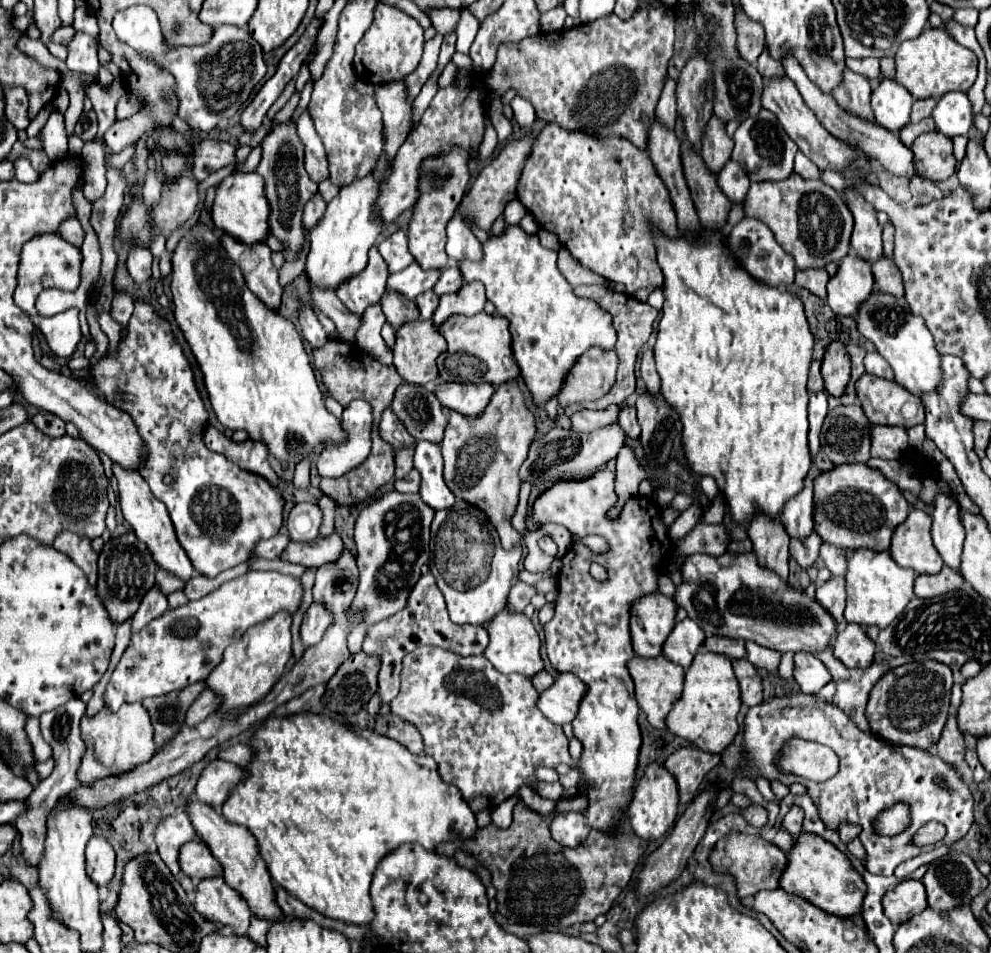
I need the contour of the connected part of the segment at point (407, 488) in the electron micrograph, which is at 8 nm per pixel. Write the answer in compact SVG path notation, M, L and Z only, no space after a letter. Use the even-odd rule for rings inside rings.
M412 469L402 481L396 481L394 487L396 487L396 491L400 491L400 493L418 493L420 481L422 481L420 473L416 473L416 469Z

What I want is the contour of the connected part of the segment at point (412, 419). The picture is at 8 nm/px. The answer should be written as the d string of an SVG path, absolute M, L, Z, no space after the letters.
M402 383L394 391L392 411L408 429L414 439L424 441L442 441L442 433L446 427L446 415L438 397L428 391L424 385Z

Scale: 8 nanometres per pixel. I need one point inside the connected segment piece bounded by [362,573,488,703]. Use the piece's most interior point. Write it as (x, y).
(424, 621)

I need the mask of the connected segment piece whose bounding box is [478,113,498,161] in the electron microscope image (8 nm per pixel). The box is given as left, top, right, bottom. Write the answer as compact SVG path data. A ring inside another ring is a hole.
M486 113L486 123L484 123L484 139L482 139L480 147L478 147L480 159L482 159L482 161L490 159L490 157L492 157L492 153L494 153L494 149L496 149L496 145L498 145L498 139L496 139L496 129L494 129L494 125L492 125L492 121L490 121L490 115Z

